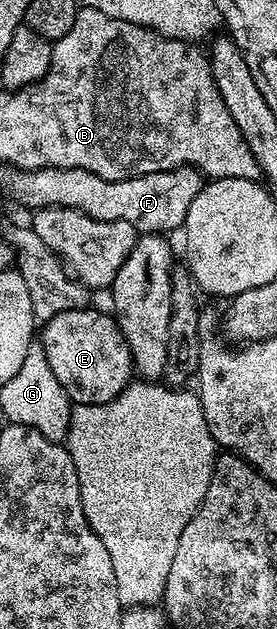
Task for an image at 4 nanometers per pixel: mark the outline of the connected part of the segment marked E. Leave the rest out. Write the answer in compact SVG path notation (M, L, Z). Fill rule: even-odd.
M92 307L55 314L43 321L38 332L46 362L50 364L50 370L54 370L54 378L58 378L62 390L68 392L73 405L110 402L134 380L130 346L126 346L126 338L122 338L116 317Z

